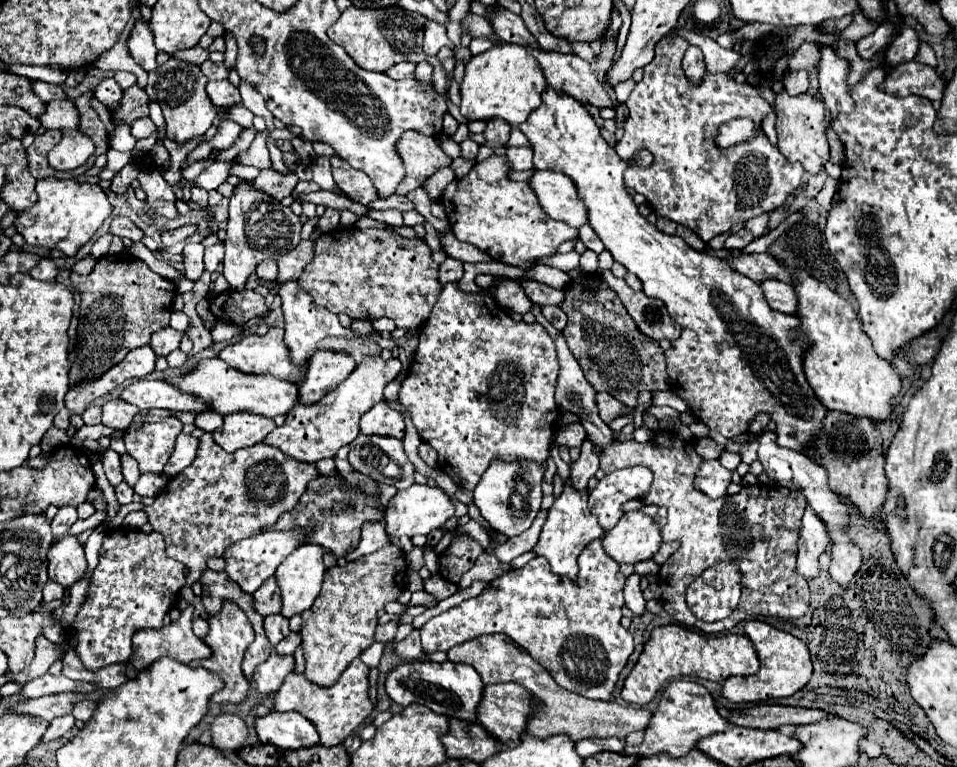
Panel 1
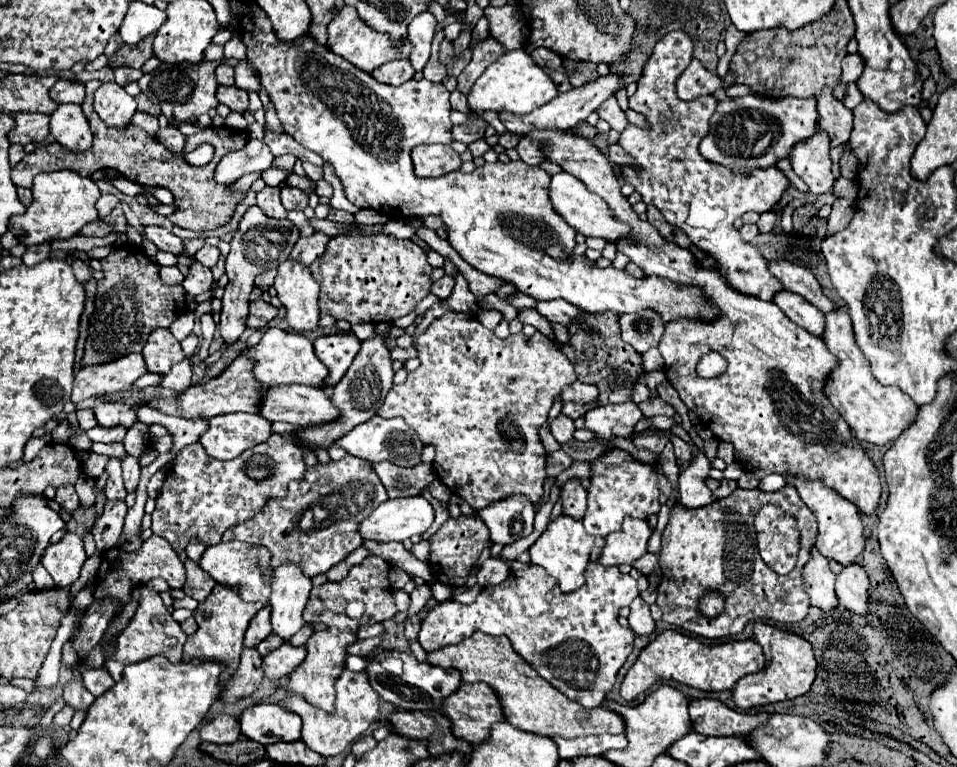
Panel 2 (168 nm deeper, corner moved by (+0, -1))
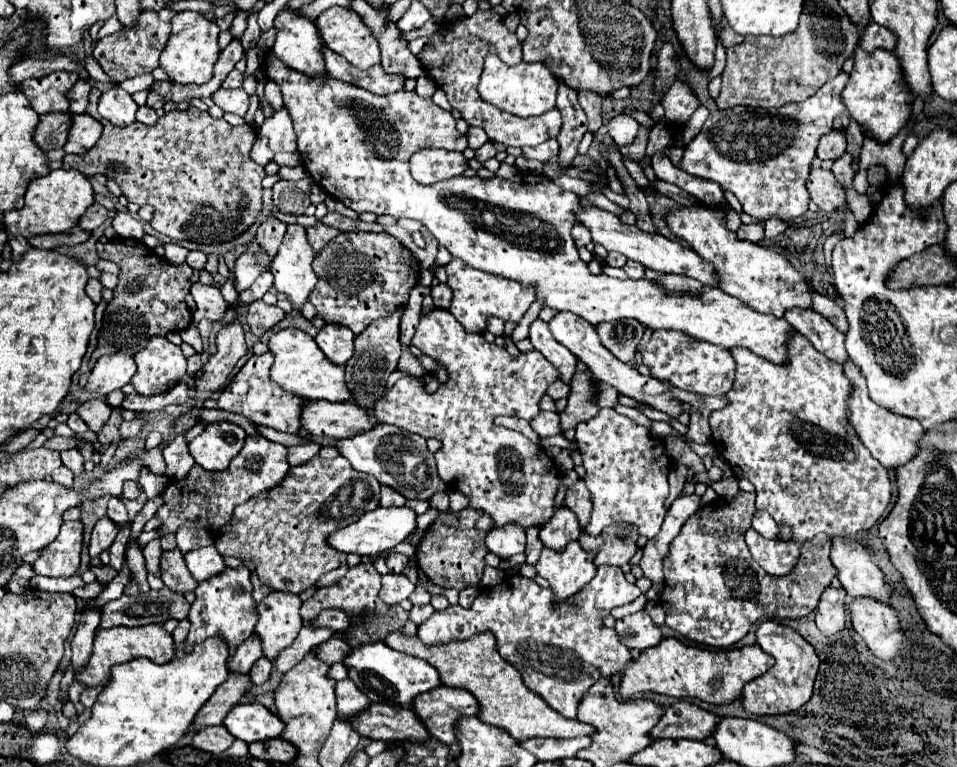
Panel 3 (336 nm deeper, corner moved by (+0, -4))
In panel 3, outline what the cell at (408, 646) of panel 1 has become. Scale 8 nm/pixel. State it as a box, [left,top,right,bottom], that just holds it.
[409,604,435,626]

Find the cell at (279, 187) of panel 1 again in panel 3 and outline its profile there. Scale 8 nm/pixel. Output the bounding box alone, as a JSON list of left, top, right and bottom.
[257,216,287,256]

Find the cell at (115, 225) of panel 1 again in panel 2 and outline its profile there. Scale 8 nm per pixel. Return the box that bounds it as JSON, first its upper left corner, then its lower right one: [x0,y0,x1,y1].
[79,219,111,237]

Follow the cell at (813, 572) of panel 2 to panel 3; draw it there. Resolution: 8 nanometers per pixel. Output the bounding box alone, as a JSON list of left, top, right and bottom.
[815,586,847,634]

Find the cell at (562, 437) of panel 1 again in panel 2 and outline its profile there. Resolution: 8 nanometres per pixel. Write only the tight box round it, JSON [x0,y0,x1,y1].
[549,415,575,443]

